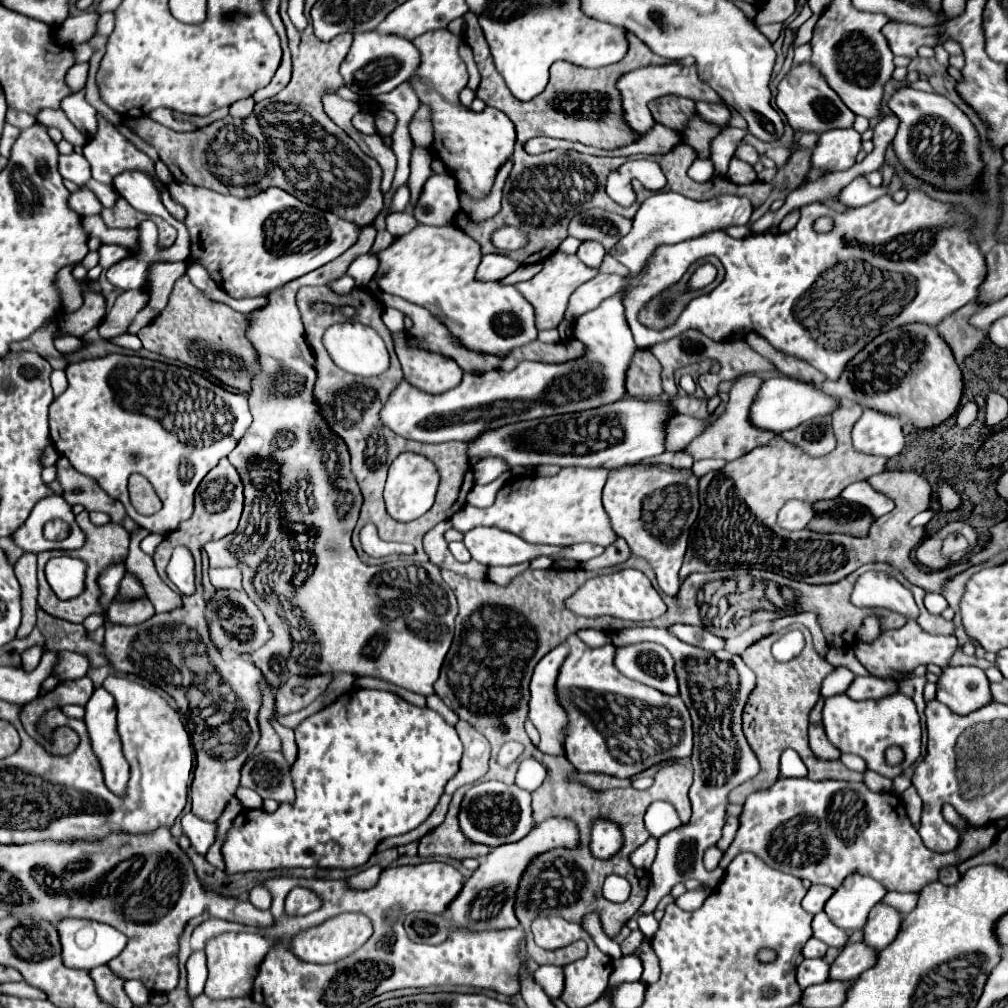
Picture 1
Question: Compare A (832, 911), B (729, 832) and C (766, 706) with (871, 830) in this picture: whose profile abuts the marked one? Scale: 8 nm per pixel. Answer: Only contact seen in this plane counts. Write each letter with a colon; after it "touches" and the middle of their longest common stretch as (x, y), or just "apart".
A: touches (864, 875)
B: touches (735, 834)
C: touches (834, 779)

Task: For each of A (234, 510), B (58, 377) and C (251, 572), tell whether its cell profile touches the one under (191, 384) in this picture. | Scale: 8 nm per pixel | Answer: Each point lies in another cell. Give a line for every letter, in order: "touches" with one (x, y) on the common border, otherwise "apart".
A: touches (193, 497)
B: touches (67, 384)
C: touches (247, 427)

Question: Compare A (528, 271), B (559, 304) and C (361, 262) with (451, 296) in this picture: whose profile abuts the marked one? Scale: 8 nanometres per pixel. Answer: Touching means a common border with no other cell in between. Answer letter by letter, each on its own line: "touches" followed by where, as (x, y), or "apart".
A: touches (505, 285)
B: touches (531, 304)
C: touches (377, 260)

